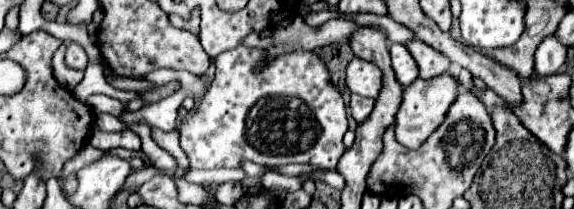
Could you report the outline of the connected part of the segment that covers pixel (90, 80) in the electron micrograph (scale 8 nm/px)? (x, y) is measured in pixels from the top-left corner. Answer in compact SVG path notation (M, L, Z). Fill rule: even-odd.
M86 69L86 75L84 75L82 83L72 91L72 95L74 95L74 99L86 103L86 97L92 95L92 93L104 93L108 97L120 99L122 103L128 103L130 99L138 97L136 91L118 91L118 89L114 89L100 71L88 71Z

